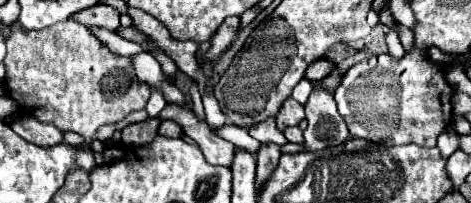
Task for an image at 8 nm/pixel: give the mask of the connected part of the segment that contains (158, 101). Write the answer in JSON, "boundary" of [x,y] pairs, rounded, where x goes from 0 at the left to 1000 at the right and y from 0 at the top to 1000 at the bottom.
{"boundary":[[[321,443],[321,483],[316,483],[312,522],[308,522],[316,581],[325,581],[325,562],[338,562],[346,532],[350,532],[346,522],[346,483],[338,483],[338,463],[329,463],[329,443]]]}

